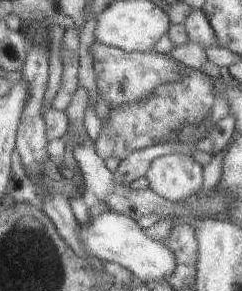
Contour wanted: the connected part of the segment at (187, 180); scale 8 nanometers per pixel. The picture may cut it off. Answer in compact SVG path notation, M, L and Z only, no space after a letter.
M171 153L157 157L147 173L149 186L162 197L179 202L204 185L204 169L192 156Z

